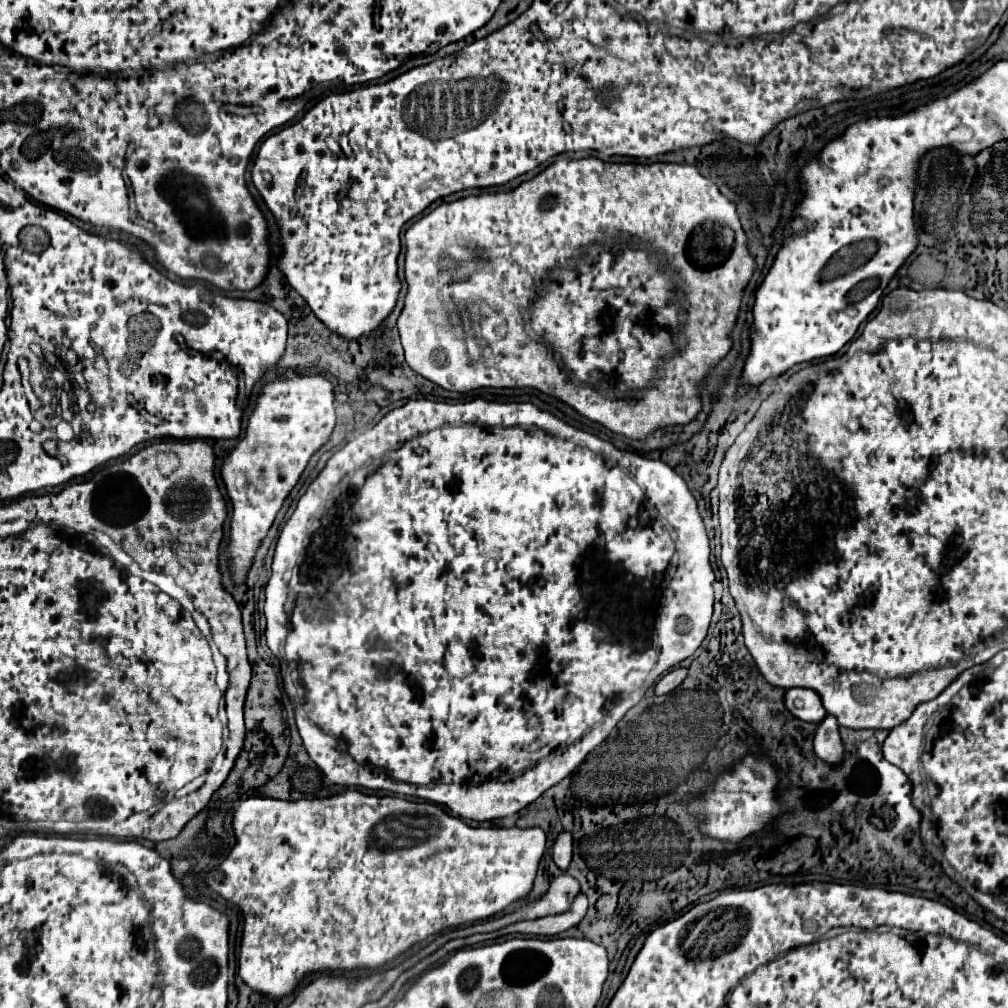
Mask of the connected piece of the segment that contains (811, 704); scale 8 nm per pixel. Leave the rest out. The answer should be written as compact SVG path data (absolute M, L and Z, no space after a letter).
M797 687L789 689L785 691L783 703L795 717L807 723L819 723L827 715L827 711L821 705L819 695L811 689L797 689Z

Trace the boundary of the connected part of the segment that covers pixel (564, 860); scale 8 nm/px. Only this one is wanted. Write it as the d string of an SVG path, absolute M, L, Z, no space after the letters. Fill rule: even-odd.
M563 831L563 833L559 833L559 837L553 845L553 861L561 871L567 871L567 867L571 863L571 855L573 855L573 839L571 839L571 833Z

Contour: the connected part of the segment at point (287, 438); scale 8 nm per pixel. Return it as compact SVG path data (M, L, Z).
M319 375L313 377L295 377L289 381L275 381L261 389L261 395L257 399L257 405L253 413L249 415L247 433L245 437L235 445L231 455L223 461L221 477L227 487L227 493L233 503L233 519L231 519L231 543L227 549L227 555L231 557L231 571L235 583L243 583L245 575L251 567L253 555L261 543L261 539L267 535L277 511L283 505L283 499L289 495L293 485L297 483L299 475L303 473L305 465L309 463L311 455L327 443L331 431L335 425L335 399L333 399L333 385Z

